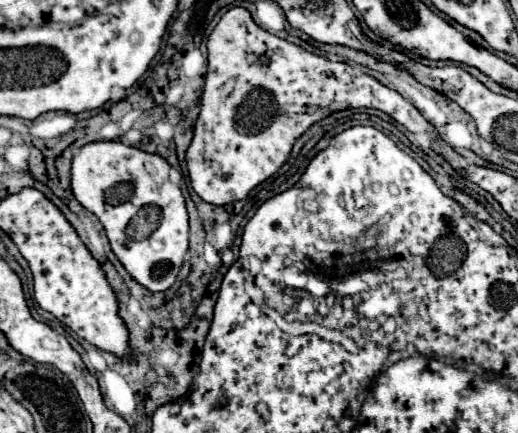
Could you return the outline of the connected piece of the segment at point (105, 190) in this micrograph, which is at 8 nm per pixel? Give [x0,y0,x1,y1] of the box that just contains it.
[72,141,188,291]

